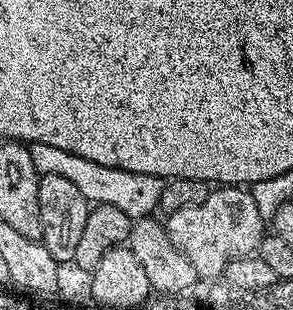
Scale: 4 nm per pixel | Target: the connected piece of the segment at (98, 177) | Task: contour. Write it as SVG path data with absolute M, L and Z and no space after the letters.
M33 145L34 169L41 175L60 174L60 178L68 178L80 194L89 200L91 205L107 204L124 210L132 218L146 218L150 211L158 208L162 197L163 179L161 176L148 174L132 174L132 170L116 170L112 166L100 166L100 162L88 162L88 158L80 158L76 154L68 154L68 150L56 150L56 146Z

